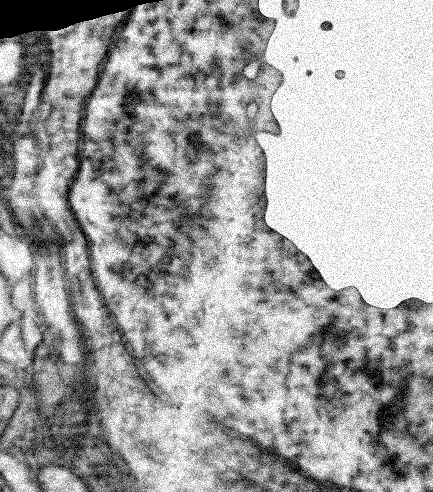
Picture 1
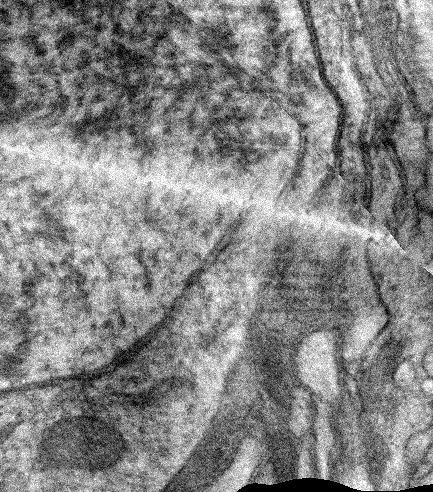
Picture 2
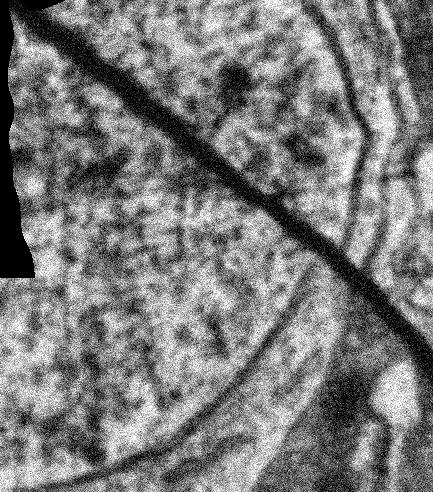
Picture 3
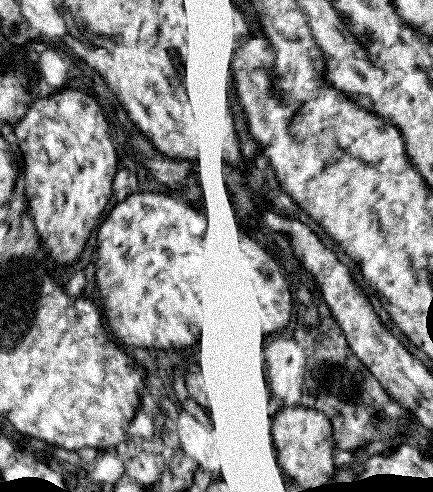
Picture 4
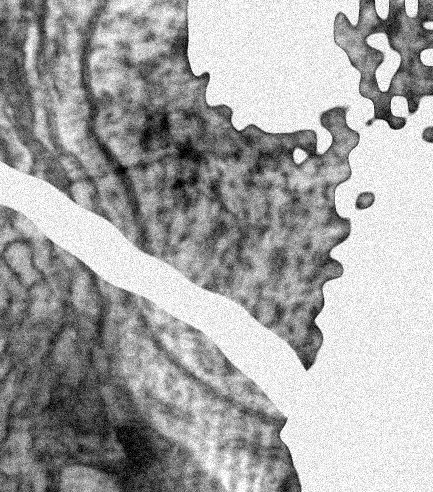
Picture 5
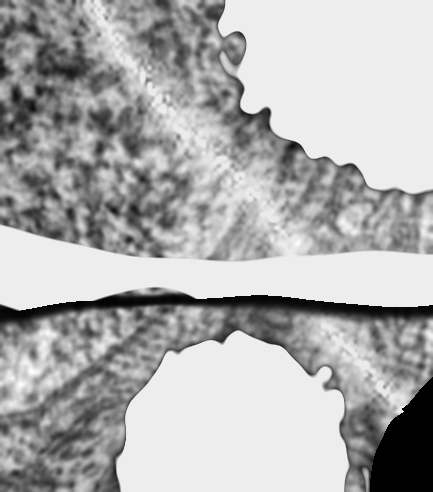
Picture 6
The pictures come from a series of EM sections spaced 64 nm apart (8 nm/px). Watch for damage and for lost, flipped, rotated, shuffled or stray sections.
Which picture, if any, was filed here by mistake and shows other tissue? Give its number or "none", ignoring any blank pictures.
4

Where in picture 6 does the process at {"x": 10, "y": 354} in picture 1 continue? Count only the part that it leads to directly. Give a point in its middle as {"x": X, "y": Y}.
{"x": 350, "y": 221}

